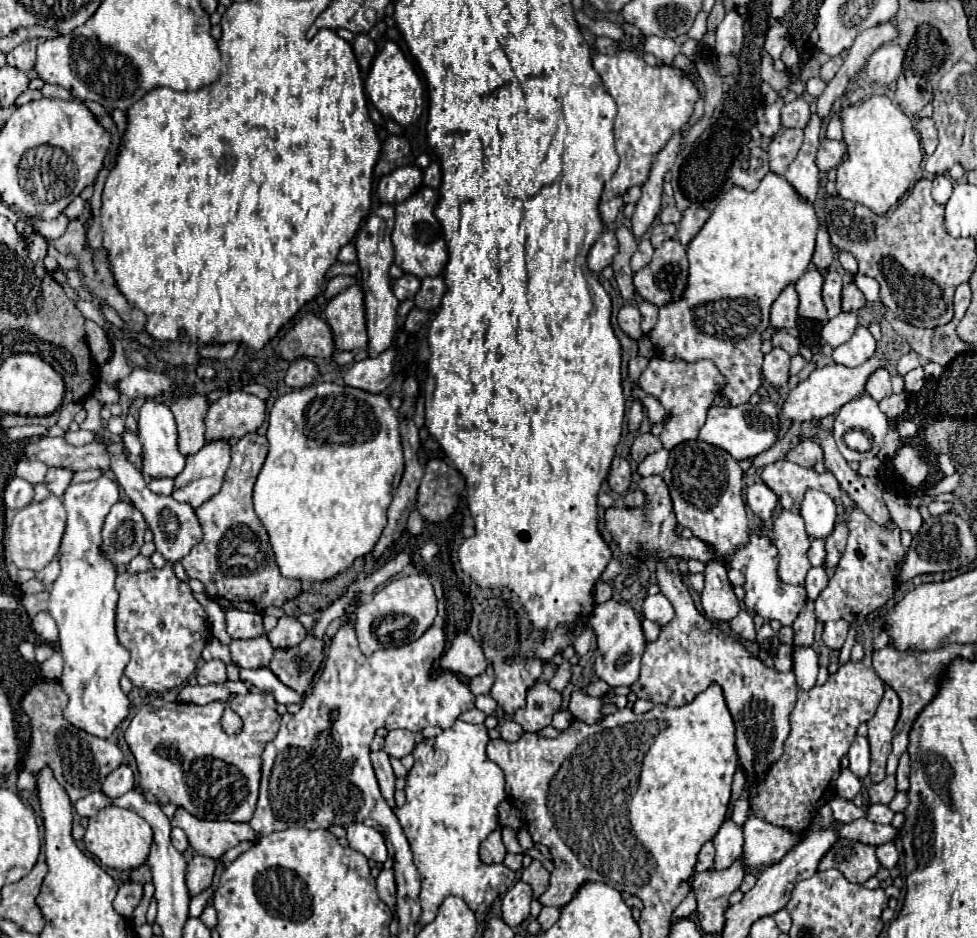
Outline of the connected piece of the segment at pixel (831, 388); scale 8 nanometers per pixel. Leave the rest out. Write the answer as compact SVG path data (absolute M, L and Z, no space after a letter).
M873 355L863 365L853 367L853 369L847 369L843 365L827 365L827 367L815 369L809 375L809 379L805 379L803 383L799 383L789 393L789 397L785 399L785 405L783 405L783 417L787 421L809 421L809 419L815 419L815 417L821 419L821 417L837 413L847 401L859 397L865 391L865 383L871 377L871 371L877 371L879 367L889 369L889 359Z

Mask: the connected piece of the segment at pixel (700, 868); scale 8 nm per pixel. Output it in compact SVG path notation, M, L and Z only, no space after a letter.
M707 841L701 851L699 851L699 857L697 857L697 865L695 865L695 873L703 873L707 869L711 869L715 863L715 847L711 841Z

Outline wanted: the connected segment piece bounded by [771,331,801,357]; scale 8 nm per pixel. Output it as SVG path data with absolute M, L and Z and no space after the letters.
M779 331L779 333L775 333L775 335L773 335L773 339L771 339L771 341L773 341L773 345L775 345L775 347L785 349L791 357L793 357L793 355L799 355L799 345L801 345L801 343L799 343L799 339L795 339L795 337L793 337L793 335L789 335L789 333Z

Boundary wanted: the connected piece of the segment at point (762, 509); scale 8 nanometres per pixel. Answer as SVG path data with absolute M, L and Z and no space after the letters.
M761 481L747 485L747 489L745 489L745 501L751 507L751 511L759 519L763 519L763 521L767 521L767 519L771 519L775 515L775 507L779 509L777 495L765 483L761 483Z

